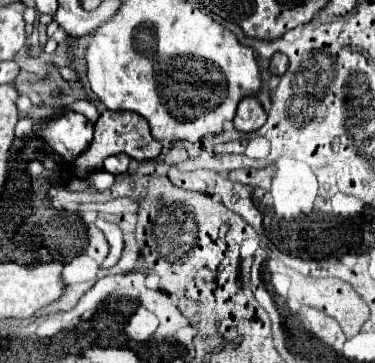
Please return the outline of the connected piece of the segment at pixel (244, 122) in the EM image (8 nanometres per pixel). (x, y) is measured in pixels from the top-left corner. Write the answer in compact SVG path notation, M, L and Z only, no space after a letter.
M243 98L243 102L239 102L237 106L233 124L237 130L253 132L253 130L259 130L265 124L265 120L267 120L267 114L257 98Z

